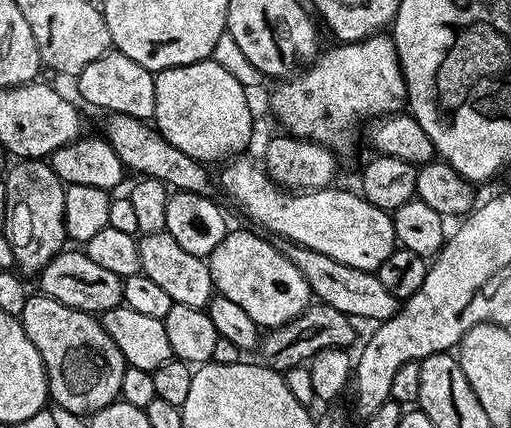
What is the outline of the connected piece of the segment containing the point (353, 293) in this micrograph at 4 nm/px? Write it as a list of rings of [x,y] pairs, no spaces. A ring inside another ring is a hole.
[[[276,238],[274,244],[281,254],[289,257],[289,261],[293,261],[293,265],[297,265],[297,269],[301,269],[305,281],[309,281],[312,296],[318,302],[333,305],[333,309],[351,316],[352,320],[382,321],[393,317],[399,310],[400,300],[395,299],[393,293],[389,293],[389,289],[385,289],[385,285],[381,285],[376,272],[341,265],[341,261],[333,261],[333,257],[325,257],[325,253],[317,253],[313,249],[294,243],[291,239]]]

